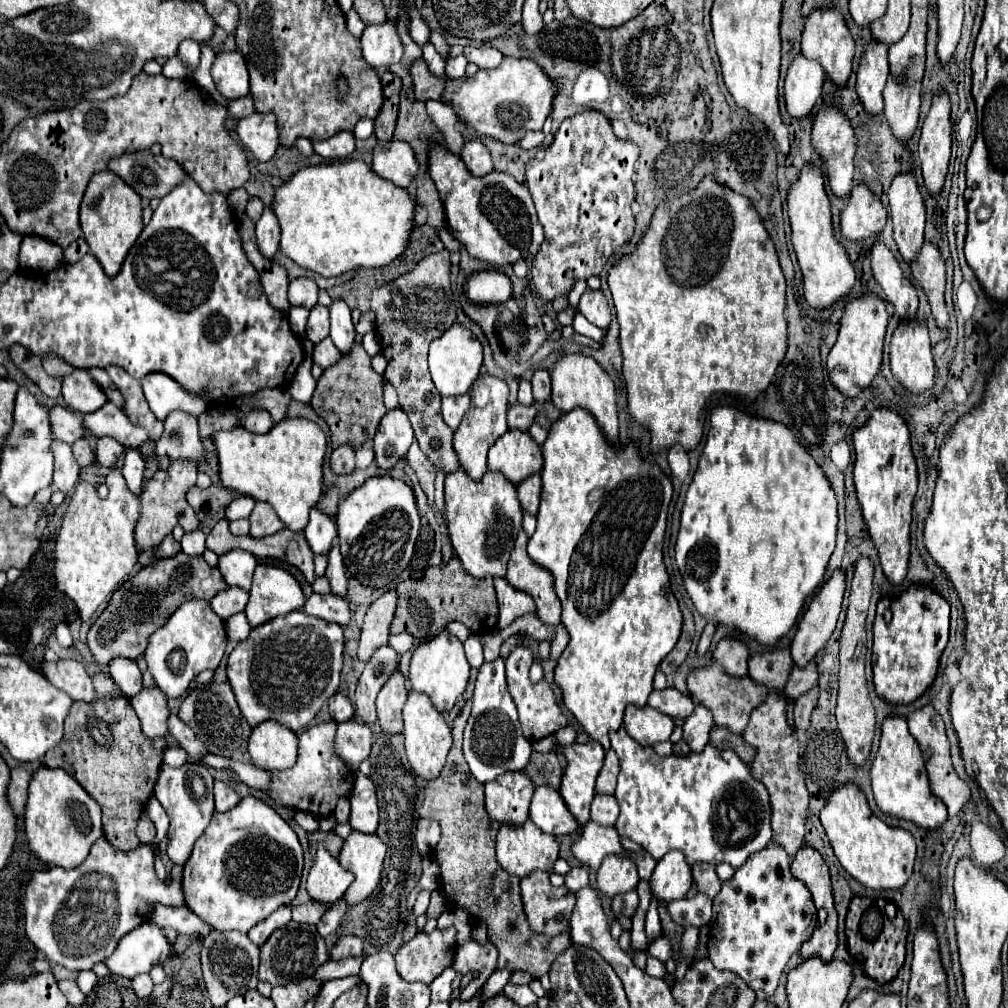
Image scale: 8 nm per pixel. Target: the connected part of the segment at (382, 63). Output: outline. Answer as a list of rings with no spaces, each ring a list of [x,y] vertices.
[[[395,19],[381,25],[367,25],[361,35],[361,53],[365,63],[375,71],[399,63],[403,57],[403,45],[395,31]]]

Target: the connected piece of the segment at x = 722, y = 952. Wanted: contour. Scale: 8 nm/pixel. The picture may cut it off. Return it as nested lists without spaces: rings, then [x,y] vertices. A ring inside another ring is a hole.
[[[771,841],[765,849],[753,853],[753,857],[749,857],[749,861],[745,861],[745,865],[741,865],[741,869],[737,869],[735,875],[723,883],[721,893],[713,901],[709,959],[717,969],[733,971],[745,979],[761,999],[773,995],[789,957],[801,949],[803,941],[811,937],[817,925],[817,909],[813,905],[811,893],[805,885],[801,885],[801,881],[793,879],[789,865],[791,859],[787,857],[785,849],[781,849],[781,845],[773,845]]]

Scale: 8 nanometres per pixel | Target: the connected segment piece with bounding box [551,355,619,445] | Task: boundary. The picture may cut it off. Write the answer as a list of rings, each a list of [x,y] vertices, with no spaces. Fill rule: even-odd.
[[[567,355],[555,361],[553,371],[551,371],[551,381],[553,381],[553,405],[561,411],[571,411],[573,407],[583,407],[587,409],[603,435],[609,439],[609,443],[617,445],[619,437],[619,421],[617,421],[617,405],[615,405],[615,385],[609,379],[609,375],[601,369],[601,365],[593,357],[585,355]]]

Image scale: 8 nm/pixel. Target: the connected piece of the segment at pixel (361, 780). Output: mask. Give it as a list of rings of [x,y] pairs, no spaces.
[[[355,773],[349,825],[359,833],[375,833],[379,825],[379,805],[375,795],[375,785],[363,773]]]

